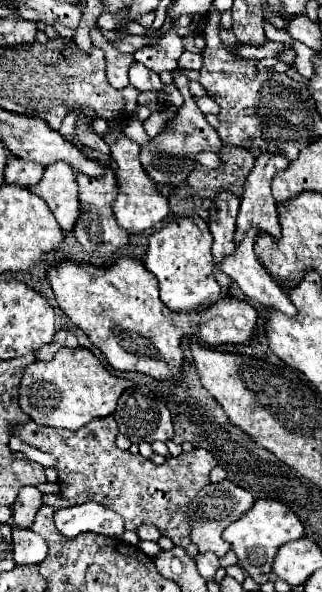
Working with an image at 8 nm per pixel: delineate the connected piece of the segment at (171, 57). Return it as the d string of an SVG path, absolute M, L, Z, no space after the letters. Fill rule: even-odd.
M165 19L163 27L155 33L153 43L135 51L135 59L143 63L147 69L155 73L163 73L177 69L177 61L181 53L183 53L183 39L175 35L171 21Z

